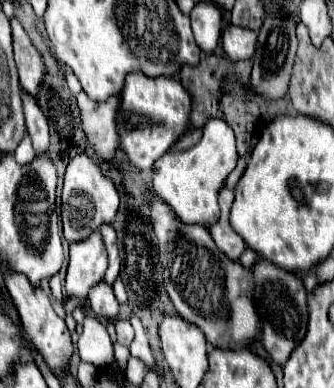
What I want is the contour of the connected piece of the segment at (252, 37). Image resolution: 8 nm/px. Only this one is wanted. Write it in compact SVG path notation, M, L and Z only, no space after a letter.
M227 26L221 34L221 46L223 52L227 54L227 58L231 58L233 62L237 60L249 60L255 52L255 42L257 42L257 34L253 30L241 28L241 26Z

